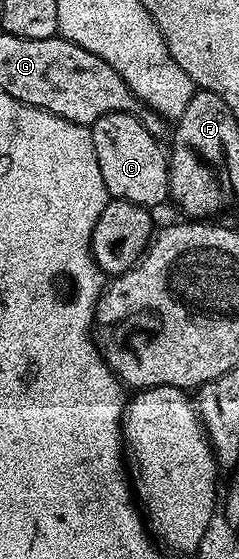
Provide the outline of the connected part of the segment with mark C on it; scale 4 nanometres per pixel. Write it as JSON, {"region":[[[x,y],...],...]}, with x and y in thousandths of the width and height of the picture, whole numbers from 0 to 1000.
{"region":[[[548,199],[444,202],[377,225],[410,302],[464,354],[623,374],[703,356],[703,279],[690,265],[669,265],[674,250],[619,236],[582,209]]]}

